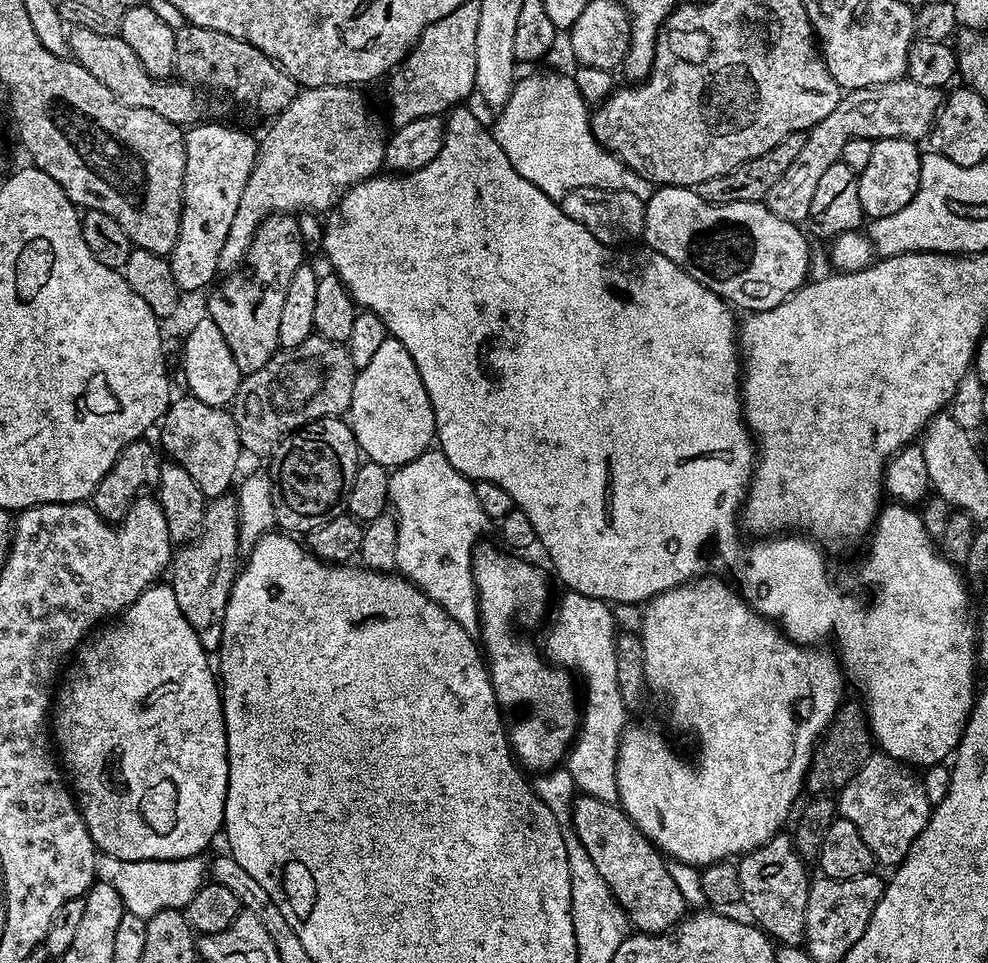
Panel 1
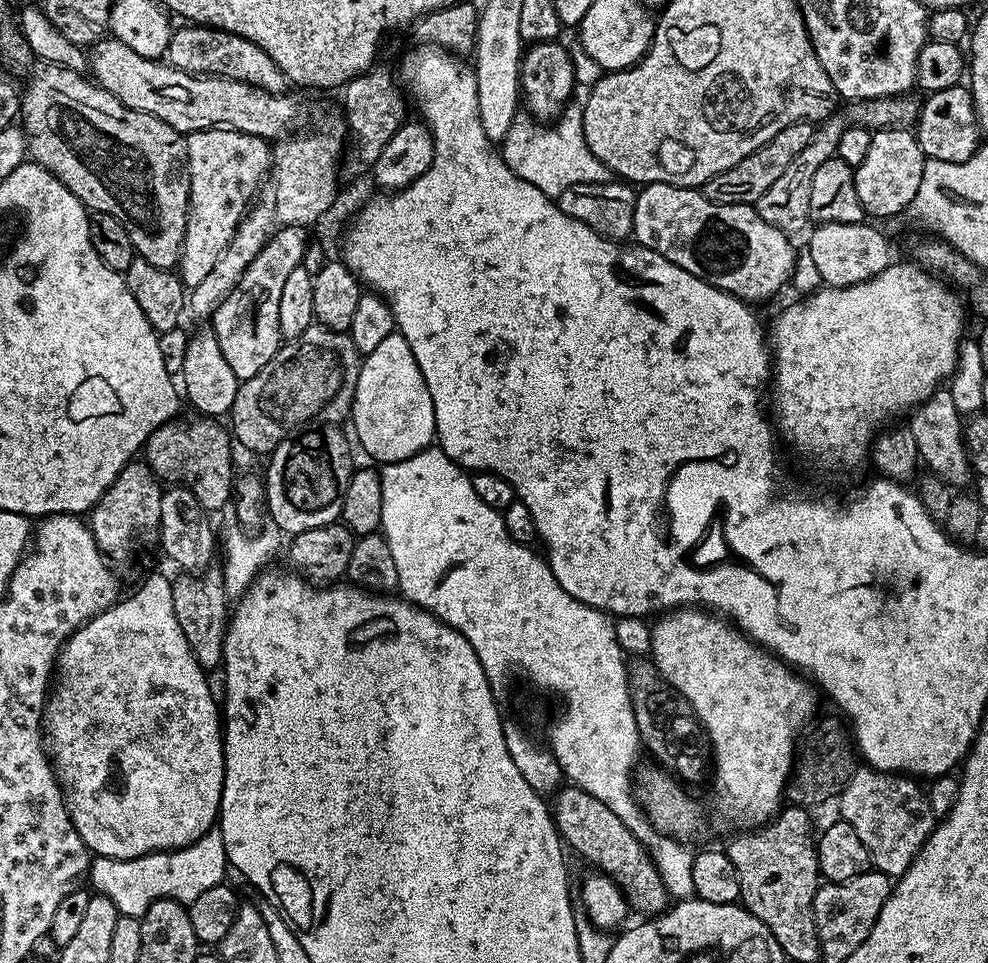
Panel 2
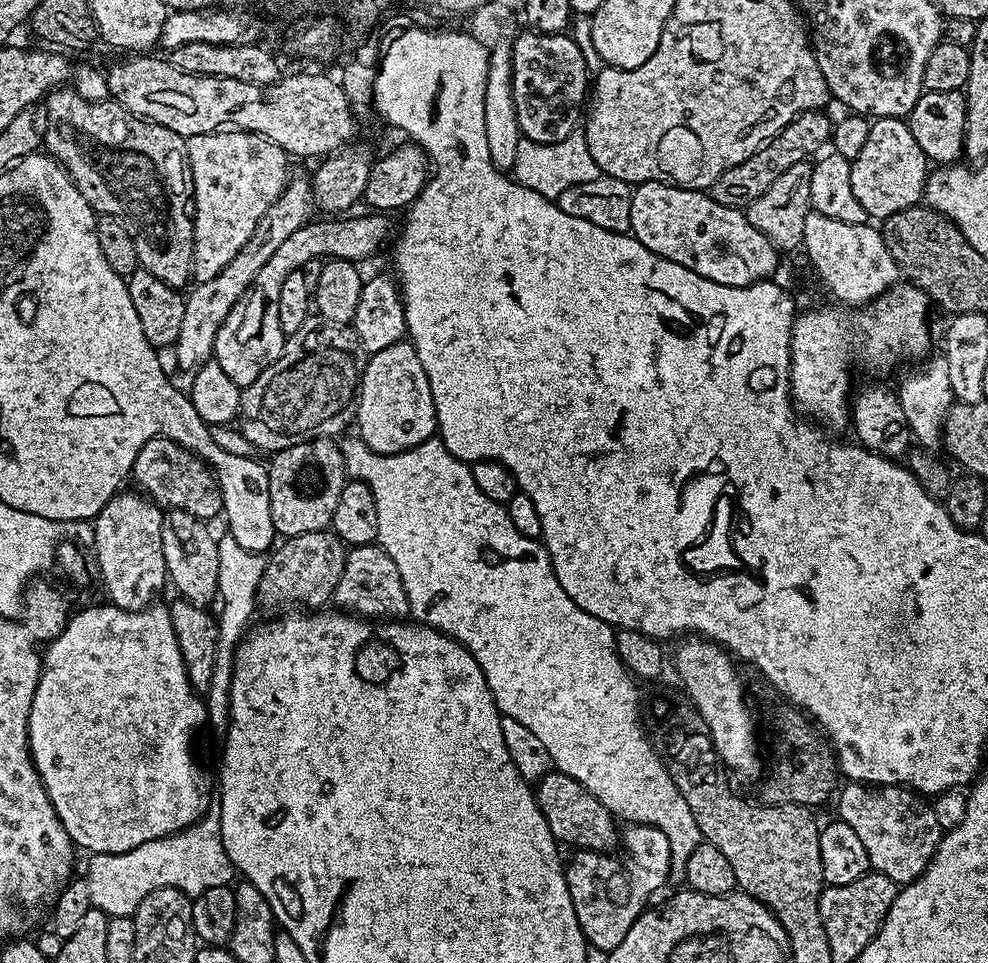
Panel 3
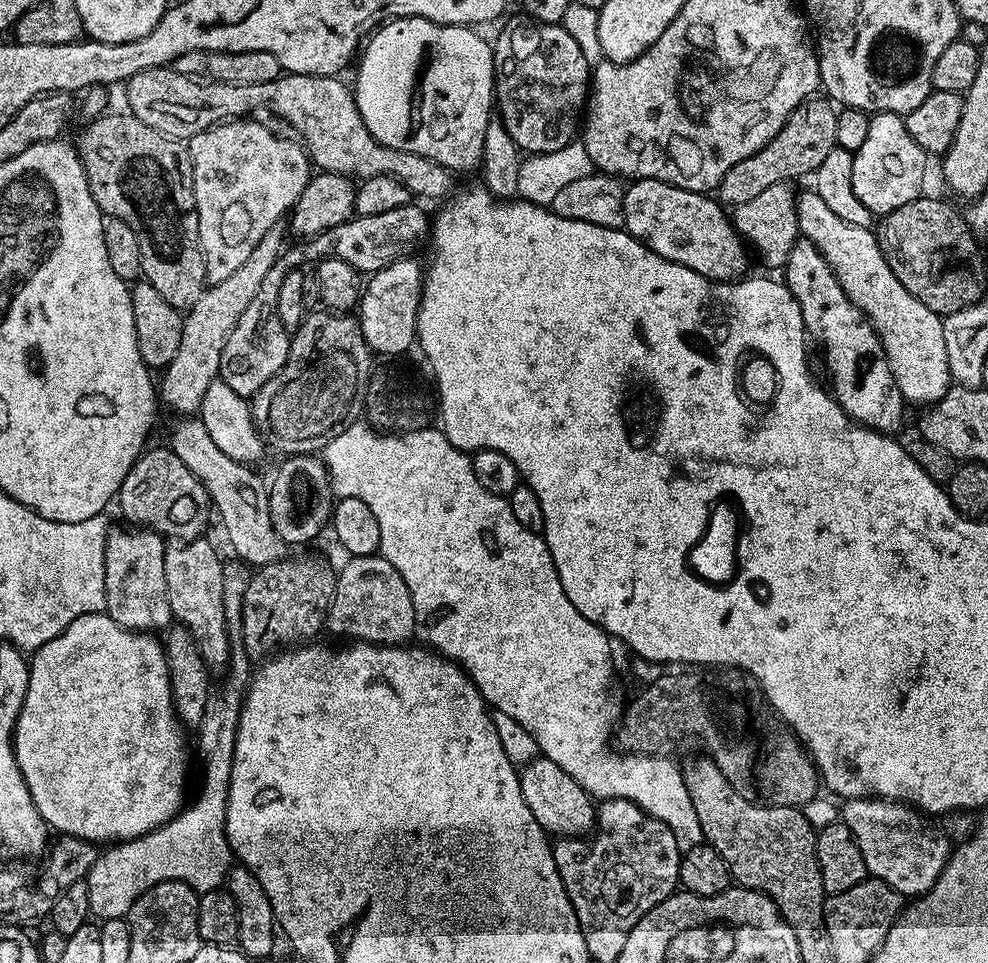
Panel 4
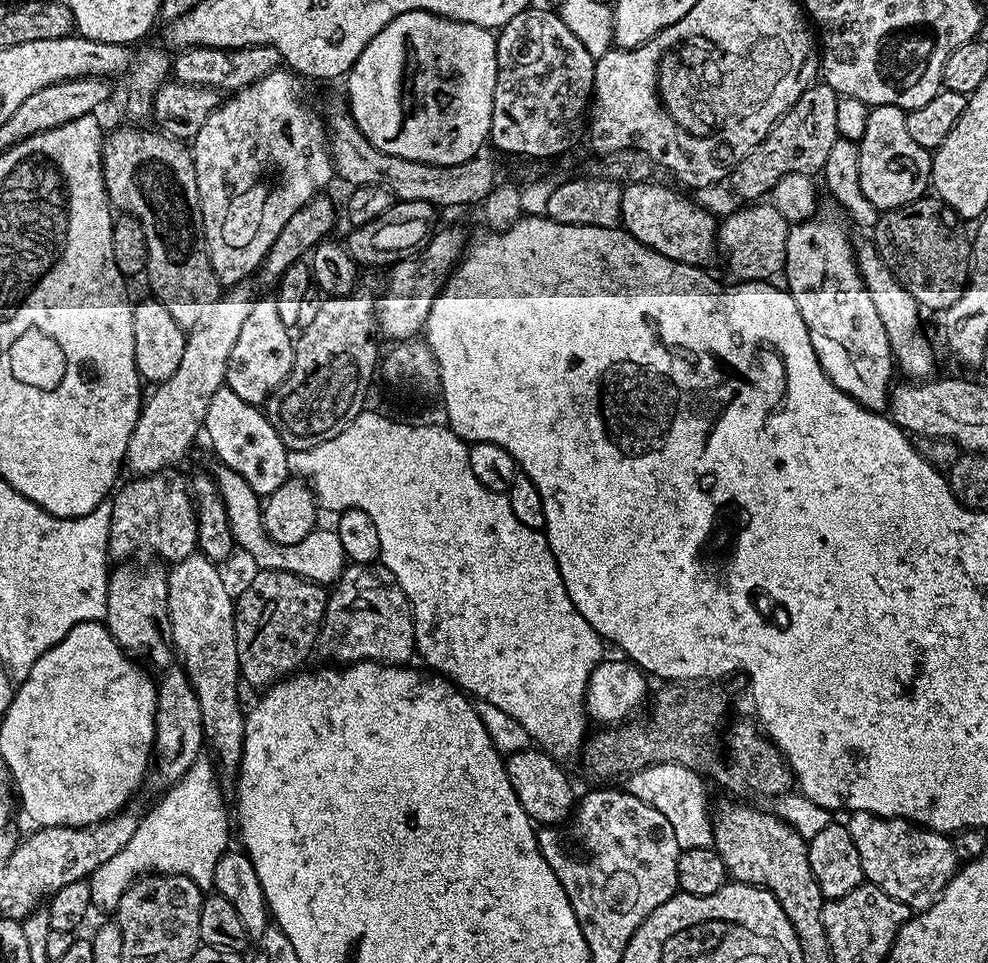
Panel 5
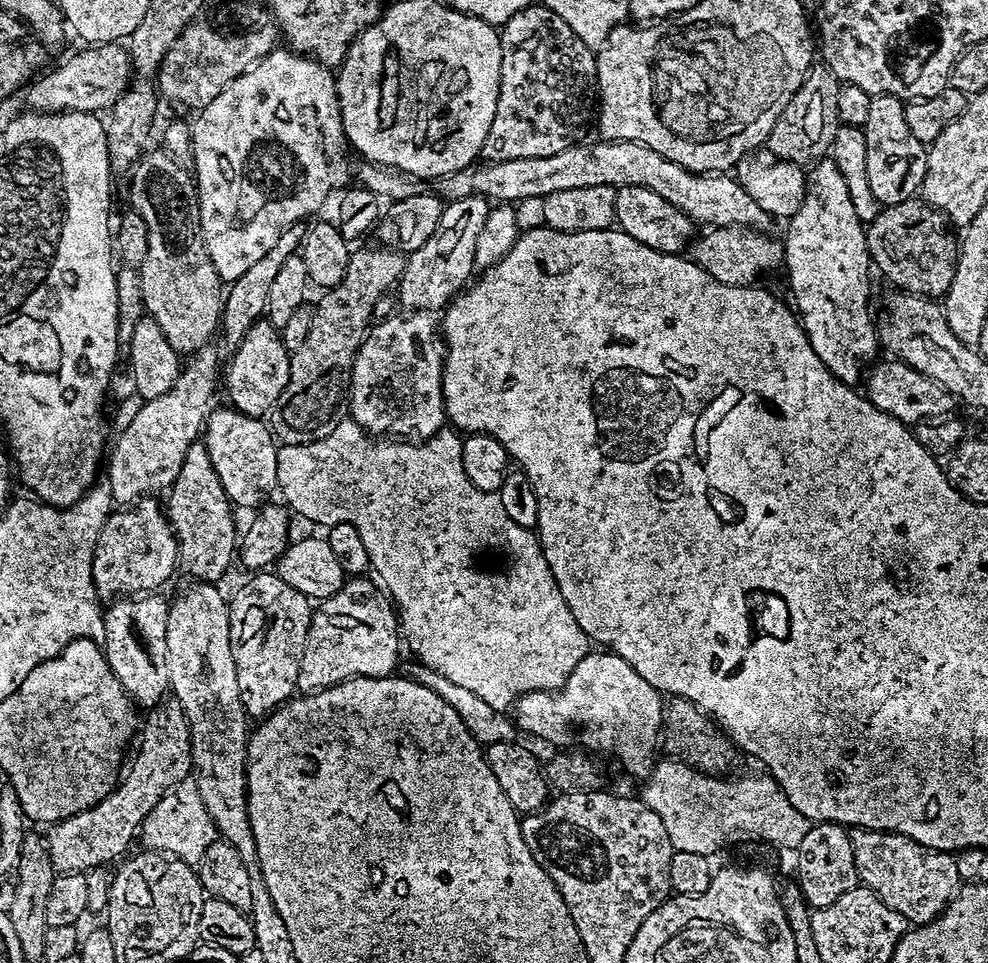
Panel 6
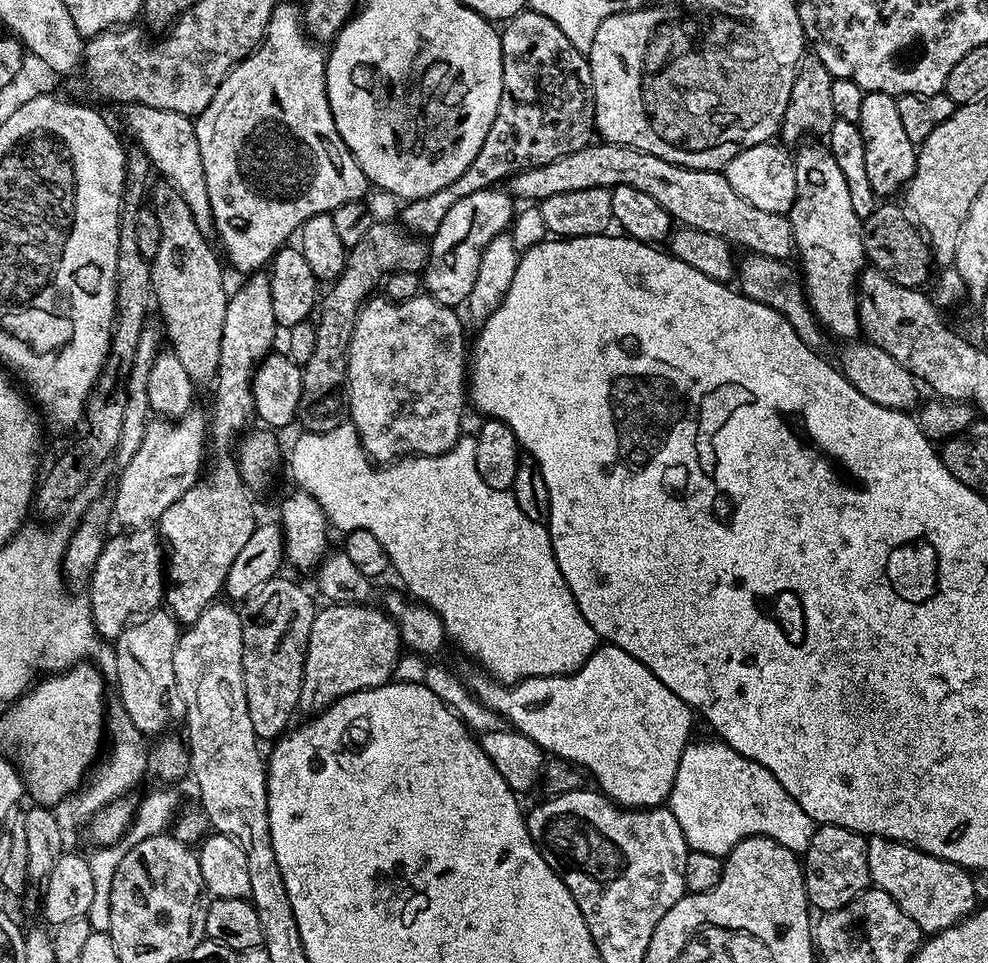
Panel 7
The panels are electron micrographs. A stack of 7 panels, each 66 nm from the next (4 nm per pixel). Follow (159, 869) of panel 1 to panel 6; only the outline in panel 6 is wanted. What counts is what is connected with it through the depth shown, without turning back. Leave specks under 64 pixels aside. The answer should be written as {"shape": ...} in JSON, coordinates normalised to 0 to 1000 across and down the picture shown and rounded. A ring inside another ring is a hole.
{"shape":[[[191,808],[180,812],[180,816],[173,818],[160,833],[160,837],[152,841],[152,845],[146,850],[144,872],[145,868],[147,882],[169,885],[175,890],[187,893],[189,897],[201,898],[211,880],[220,872],[221,863],[197,809]]]}

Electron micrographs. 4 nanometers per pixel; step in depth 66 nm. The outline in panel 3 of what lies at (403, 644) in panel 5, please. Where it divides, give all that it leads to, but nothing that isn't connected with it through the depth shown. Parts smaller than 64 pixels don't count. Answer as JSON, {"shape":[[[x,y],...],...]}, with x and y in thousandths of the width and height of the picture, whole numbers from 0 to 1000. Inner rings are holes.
{"shape":[[[384,564],[353,568],[348,578],[346,600],[342,600],[338,627],[341,632],[365,642],[409,642],[414,639],[407,596],[399,588],[399,579]]]}

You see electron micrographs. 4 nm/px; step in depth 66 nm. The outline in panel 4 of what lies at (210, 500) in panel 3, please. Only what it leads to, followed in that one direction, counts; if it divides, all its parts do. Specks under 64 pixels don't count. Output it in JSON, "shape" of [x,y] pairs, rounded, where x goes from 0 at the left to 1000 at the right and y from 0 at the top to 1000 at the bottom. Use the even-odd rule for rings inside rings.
{"shape":[[[170,463],[154,465],[143,469],[136,480],[134,487],[128,492],[119,512],[119,524],[121,532],[127,536],[129,543],[134,546],[145,546],[147,549],[157,549],[159,546],[168,546],[168,542],[192,542],[192,546],[184,546],[184,556],[181,560],[189,563],[199,560],[199,549],[211,540],[213,534],[212,513],[206,503],[188,486],[187,481],[174,469]]]}

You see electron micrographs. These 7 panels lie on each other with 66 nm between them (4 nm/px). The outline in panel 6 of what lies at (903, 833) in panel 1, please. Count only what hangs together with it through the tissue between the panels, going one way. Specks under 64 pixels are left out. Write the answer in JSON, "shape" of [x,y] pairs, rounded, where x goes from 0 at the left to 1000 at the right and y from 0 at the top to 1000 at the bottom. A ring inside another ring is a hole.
{"shape":[[[874,862],[865,869],[864,875],[866,895],[870,898],[869,917],[888,926],[924,961],[940,960],[946,951],[952,951],[974,921],[965,886],[935,879],[909,864]]]}

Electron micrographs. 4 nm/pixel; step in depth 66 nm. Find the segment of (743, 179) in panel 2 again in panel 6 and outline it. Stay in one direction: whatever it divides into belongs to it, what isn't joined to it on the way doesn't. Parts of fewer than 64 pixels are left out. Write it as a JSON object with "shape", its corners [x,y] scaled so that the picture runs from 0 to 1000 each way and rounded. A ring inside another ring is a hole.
{"shape":[[[826,69],[819,74],[812,89],[808,89],[800,106],[796,106],[791,118],[787,118],[787,127],[783,127],[783,135],[777,140],[775,154],[782,158],[786,167],[818,172],[841,155],[848,132],[847,90],[846,80],[837,71]]]}

